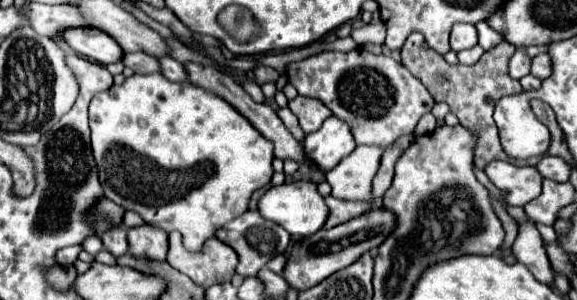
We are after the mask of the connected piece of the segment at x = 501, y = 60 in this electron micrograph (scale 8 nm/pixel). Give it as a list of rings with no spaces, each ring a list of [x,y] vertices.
[[[412,33],[400,51],[402,65],[406,65],[406,69],[424,83],[424,87],[430,91],[430,95],[436,101],[446,101],[450,105],[450,111],[460,119],[460,123],[478,133],[478,143],[476,143],[476,151],[474,151],[474,165],[478,169],[486,169],[486,165],[496,159],[502,159],[502,161],[510,159],[500,145],[498,129],[492,119],[492,111],[494,111],[494,103],[500,97],[522,91],[520,81],[516,81],[508,75],[508,61],[514,55],[514,51],[516,51],[514,45],[502,41],[492,51],[486,51],[476,65],[470,65],[470,67],[448,65],[442,55],[434,53],[434,49],[430,49],[426,45],[426,39],[422,37],[422,33]]]

